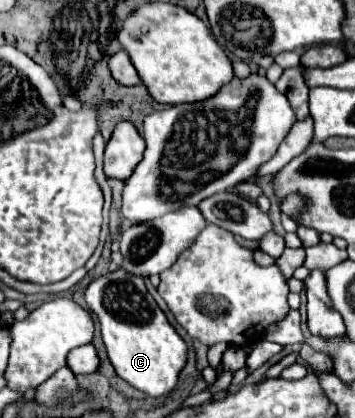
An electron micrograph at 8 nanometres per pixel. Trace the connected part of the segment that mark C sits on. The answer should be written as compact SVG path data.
M115 270L93 280L85 292L85 300L99 318L103 342L117 376L153 398L169 394L187 364L189 346L147 292L145 280L125 270Z

